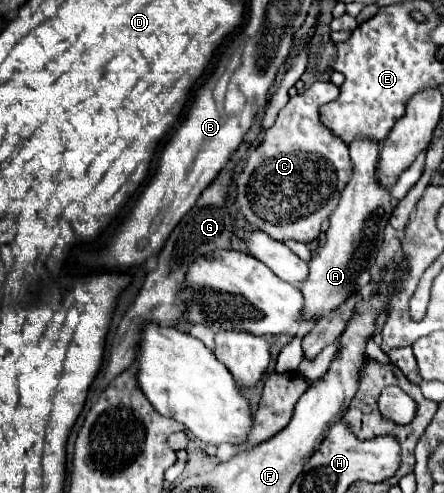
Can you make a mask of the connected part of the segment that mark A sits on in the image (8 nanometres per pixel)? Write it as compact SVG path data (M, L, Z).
M359 138L349 144L353 172L347 186L341 192L341 200L329 218L329 230L323 242L319 242L313 258L309 260L309 276L299 282L299 290L305 298L299 322L323 318L339 308L349 296L359 290L359 274L369 270L383 244L383 230L393 212L391 194L377 182L377 162L381 142Z

